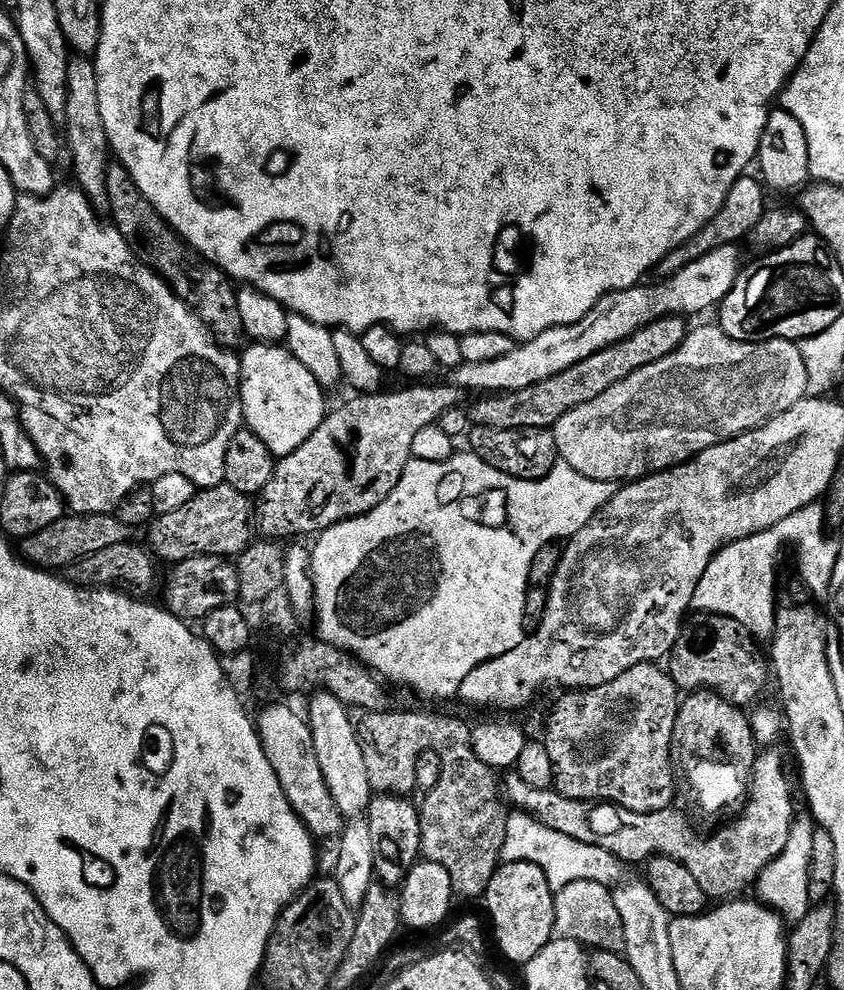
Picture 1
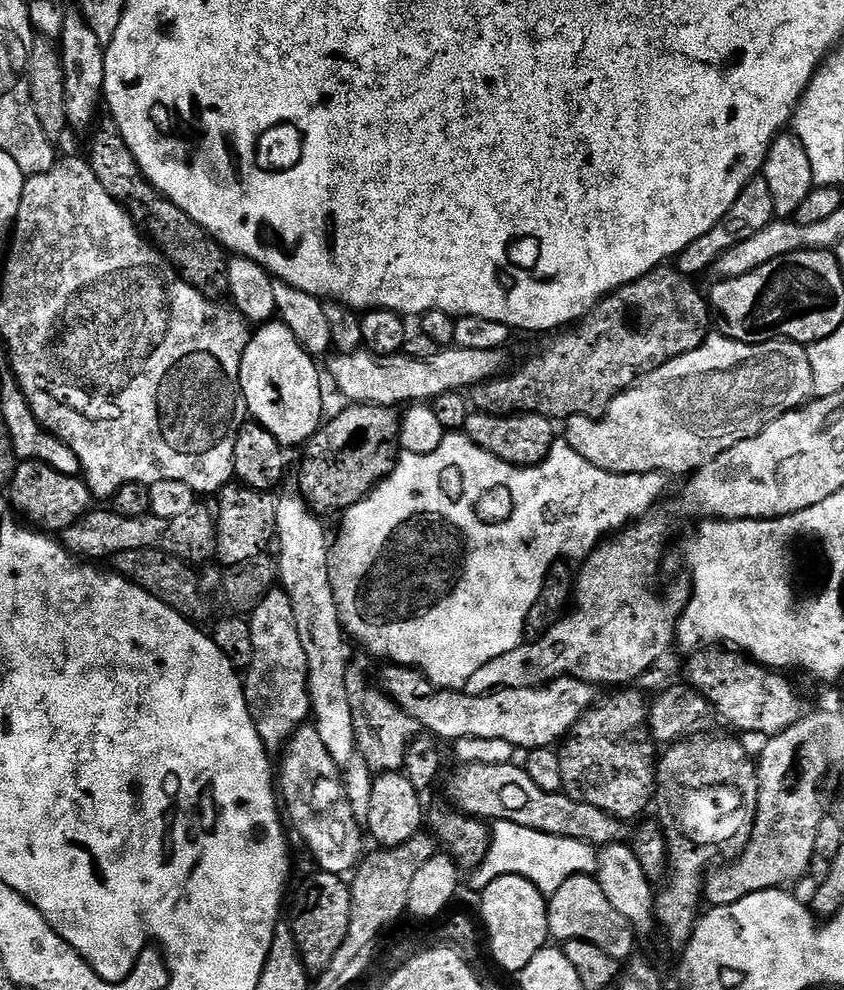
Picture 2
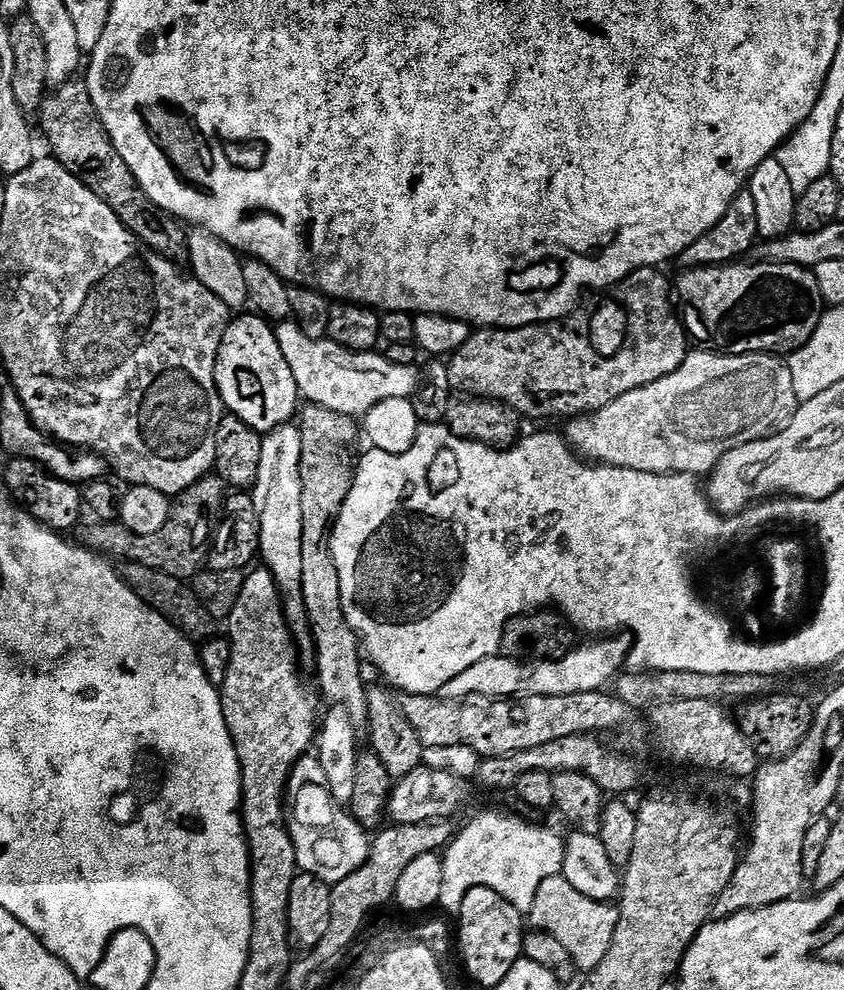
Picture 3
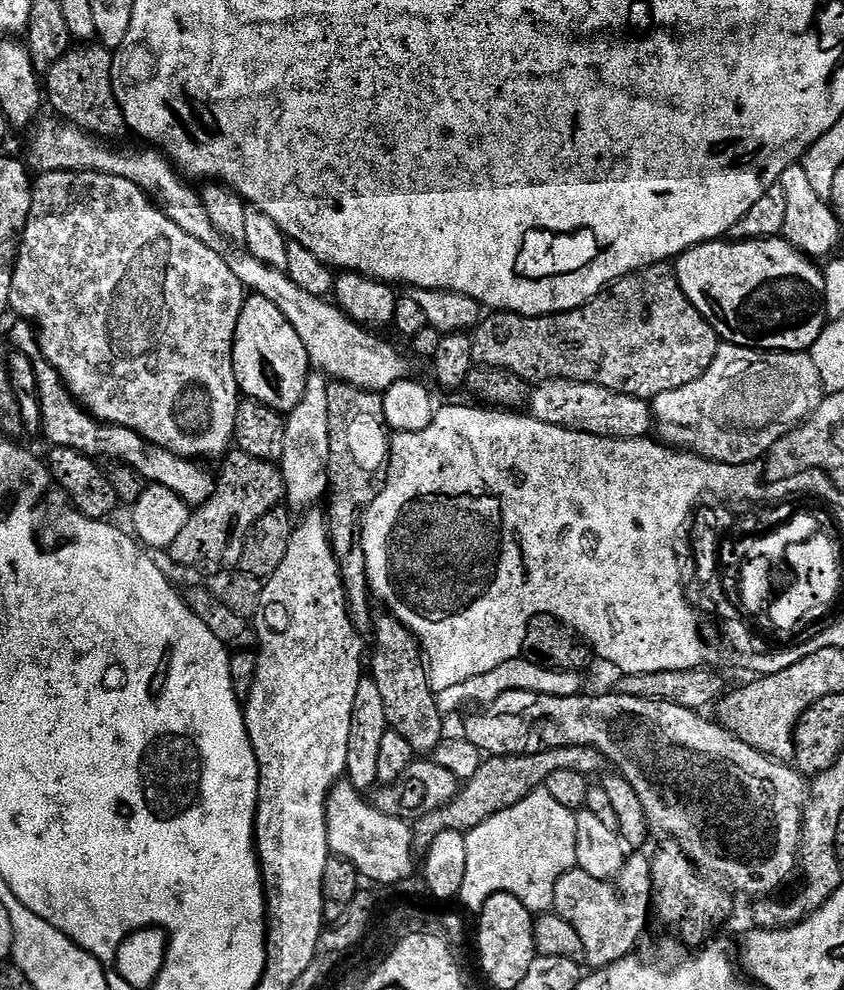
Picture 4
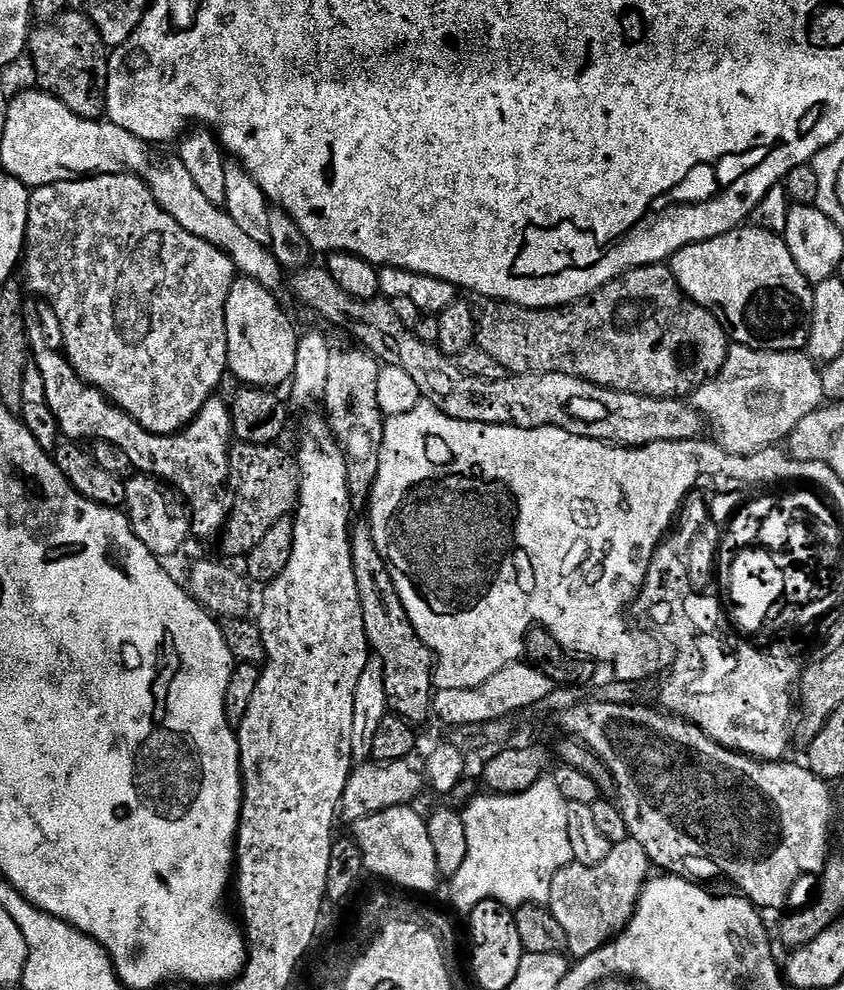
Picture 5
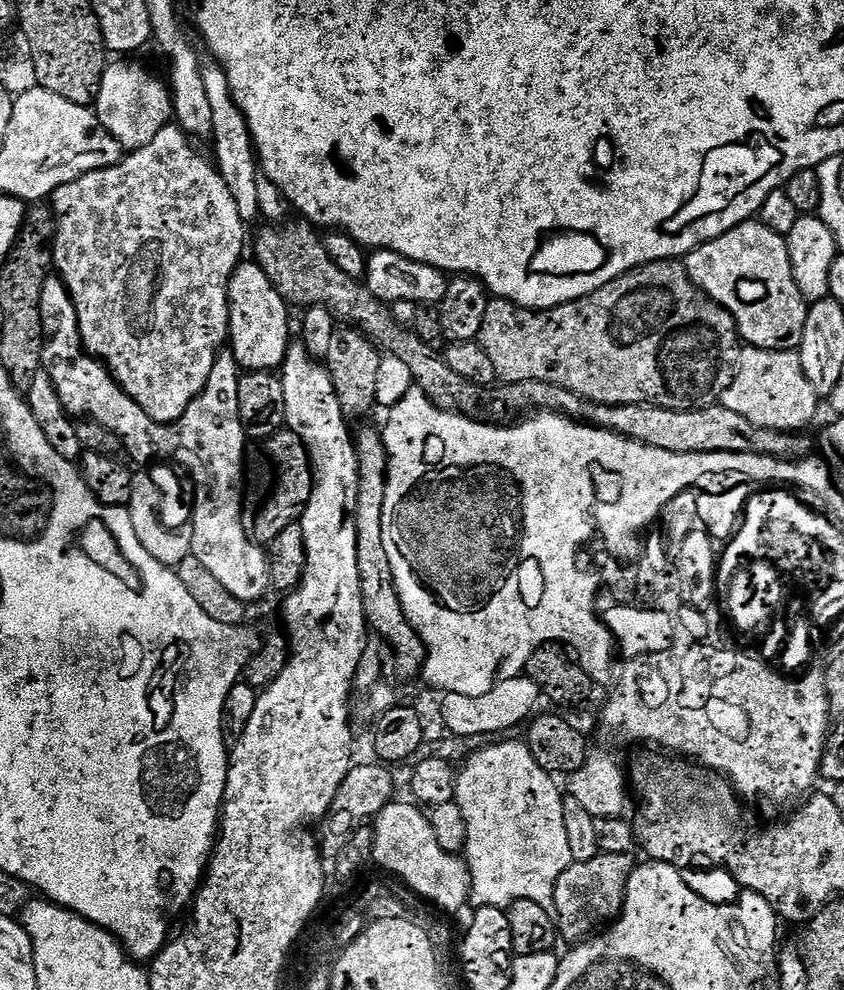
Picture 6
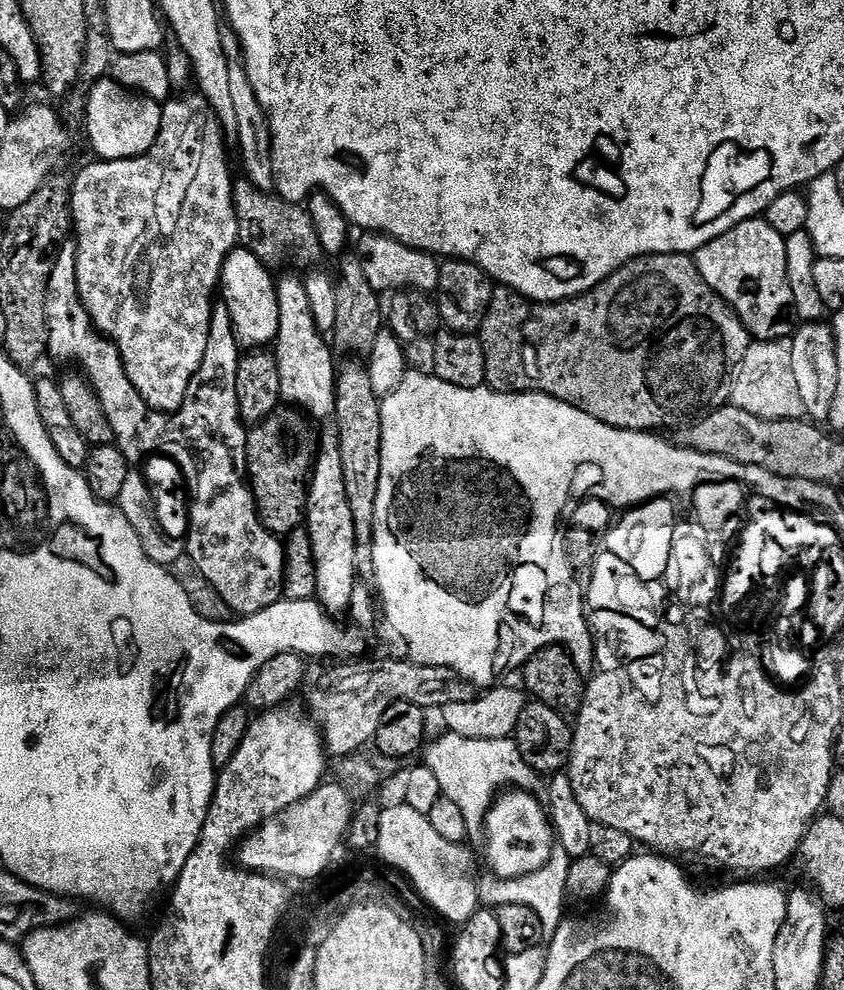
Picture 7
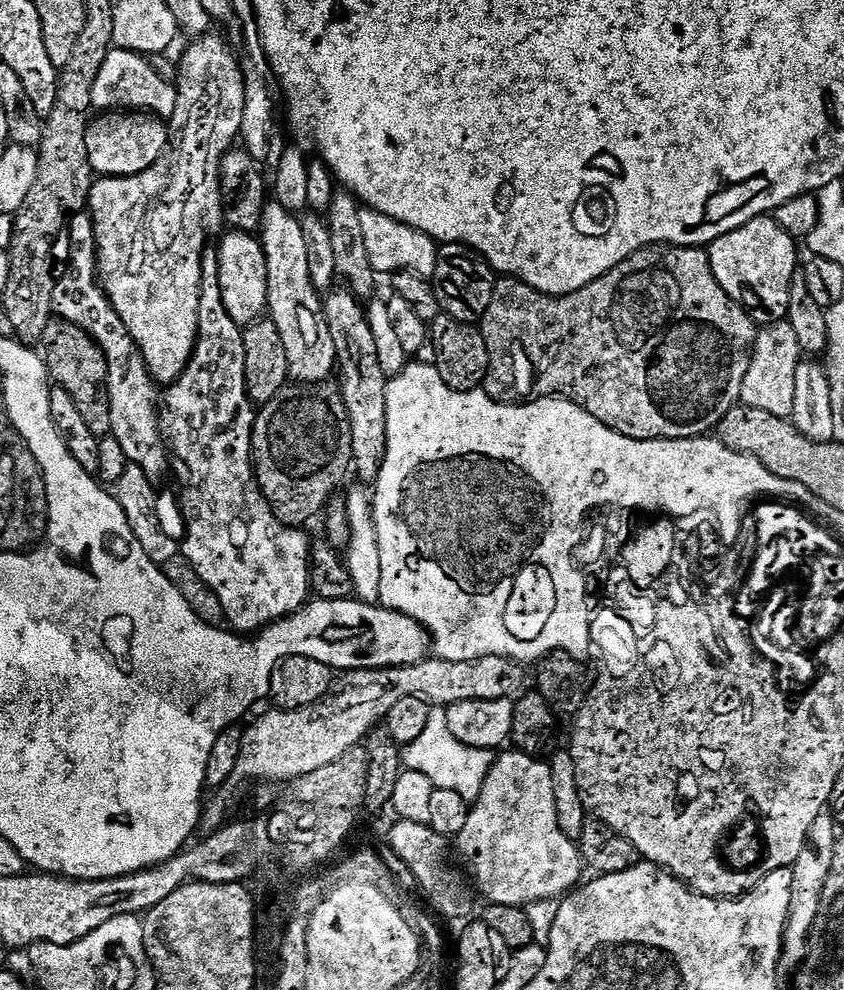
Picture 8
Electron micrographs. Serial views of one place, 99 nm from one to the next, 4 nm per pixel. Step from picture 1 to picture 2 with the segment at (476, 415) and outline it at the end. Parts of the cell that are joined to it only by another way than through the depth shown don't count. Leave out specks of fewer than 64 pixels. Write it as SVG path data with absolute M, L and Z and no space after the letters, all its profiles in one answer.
M661 266L655 268L653 272L648 272L642 278L638 278L632 284L623 284L623 286L617 288L615 292L609 292L607 296L603 297L603 299L591 309L590 318L577 323L575 326L569 327L567 330L561 331L559 333L559 336L561 335L560 341L558 341L557 344L550 345L541 356L532 356L521 368L514 369L515 367L513 367L507 374L501 374L497 376L495 380L487 380L484 384L475 384L473 388L467 389L466 399L470 405L471 411L490 414L491 416L519 416L521 412L525 412L526 414L544 416L546 419L553 422L559 422L559 420L560 422L567 422L571 416L599 417L604 409L607 408L608 403L611 402L617 394L625 392L625 390L627 390L631 384L636 383L645 372L650 372L652 369L662 366L668 360L673 360L682 354L686 354L690 350L701 347L700 296L696 293L696 288L692 284L695 283L693 283L689 277L676 271L675 267Z

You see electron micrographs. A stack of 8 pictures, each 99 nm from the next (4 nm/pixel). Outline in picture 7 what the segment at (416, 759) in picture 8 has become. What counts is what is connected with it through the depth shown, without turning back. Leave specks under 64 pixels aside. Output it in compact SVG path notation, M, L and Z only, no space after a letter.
M443 733L444 736L429 743L426 765L434 772L443 792L443 799L454 802L466 818L469 833L480 834L484 831L484 820L492 808L496 797L508 790L535 789L538 774L526 764L525 758L513 737L506 739L466 739L461 735Z

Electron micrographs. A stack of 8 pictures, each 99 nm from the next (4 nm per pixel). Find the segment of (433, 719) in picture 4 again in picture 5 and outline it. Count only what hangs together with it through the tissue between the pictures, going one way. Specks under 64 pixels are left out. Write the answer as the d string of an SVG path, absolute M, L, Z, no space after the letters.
M367 519L355 521L351 529L352 565L354 578L357 579L358 597L361 598L362 619L365 623L366 638L373 655L382 660L385 675L385 689L389 711L409 722L413 726L427 720L434 704L434 654L429 650L410 622L406 610L402 606L402 598L398 598L398 590L394 586L394 578L390 578L388 567L372 541L372 525Z

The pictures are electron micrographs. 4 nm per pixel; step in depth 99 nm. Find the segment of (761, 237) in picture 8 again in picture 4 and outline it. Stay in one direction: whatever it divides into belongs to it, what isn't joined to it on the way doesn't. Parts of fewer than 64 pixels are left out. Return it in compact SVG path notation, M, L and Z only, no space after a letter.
M721 238L719 240L708 240L705 244L696 244L688 248L679 256L675 257L674 267L676 270L676 281L679 282L681 290L686 294L688 301L706 318L706 322L720 337L721 341L743 348L756 348L759 352L808 352L818 342L820 333L824 331L826 317L824 315L824 277L819 267L815 268L813 261L802 252L797 252L787 240L783 238L772 238L769 240L738 240Z

